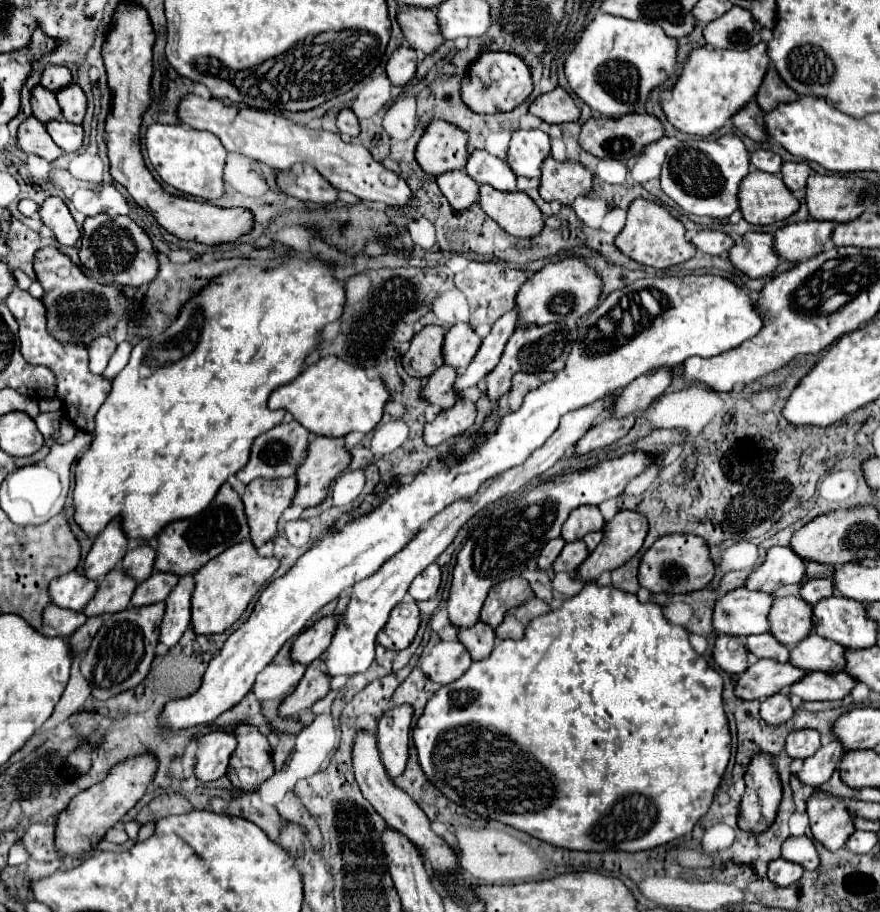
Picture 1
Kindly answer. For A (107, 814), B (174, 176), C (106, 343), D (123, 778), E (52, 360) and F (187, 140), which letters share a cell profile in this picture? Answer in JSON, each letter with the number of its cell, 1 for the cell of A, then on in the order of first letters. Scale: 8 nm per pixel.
{"A":1,"B":2,"C":3,"D":1,"E":4,"F":2}

